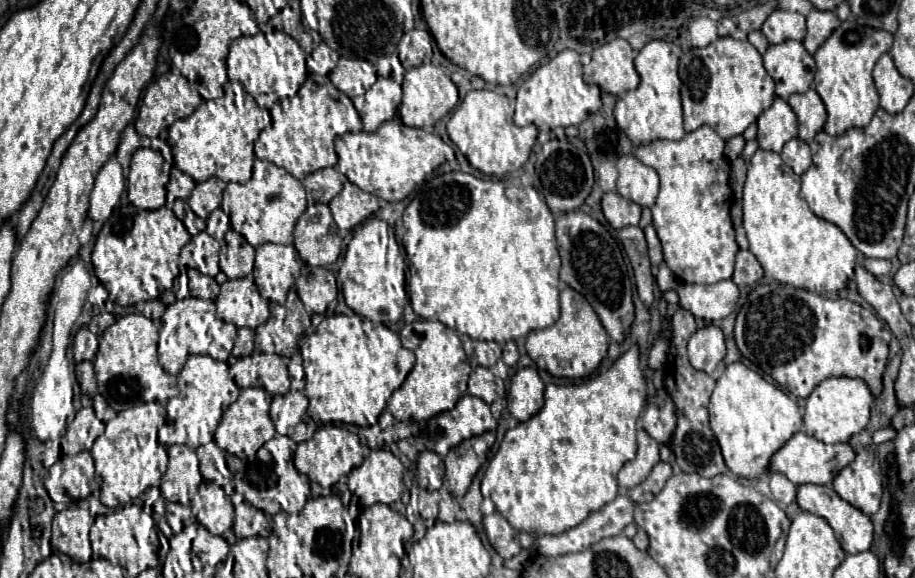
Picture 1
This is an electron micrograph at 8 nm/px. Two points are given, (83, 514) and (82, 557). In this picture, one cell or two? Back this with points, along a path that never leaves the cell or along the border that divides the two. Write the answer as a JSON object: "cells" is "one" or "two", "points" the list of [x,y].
{"cells":"one","points":[[72,535]]}

